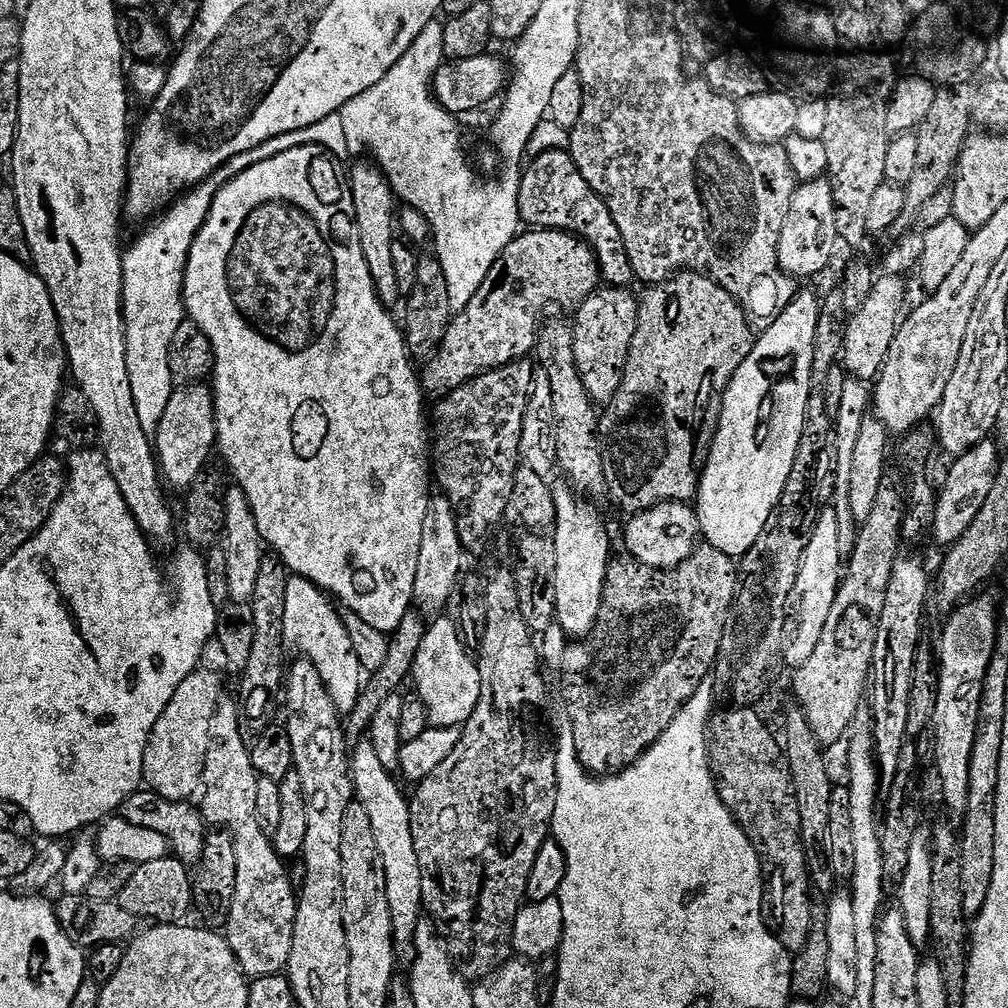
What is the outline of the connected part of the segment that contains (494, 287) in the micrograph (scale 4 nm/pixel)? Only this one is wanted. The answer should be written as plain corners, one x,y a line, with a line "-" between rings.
526,232
502,250
498,262
490,266
486,282
478,286
478,294
453,315
446,338
423,365
424,372
422,368
418,379
429,397
443,398
490,370
531,357
545,319
544,311
551,304
575,309
601,287
600,264
585,240
570,232

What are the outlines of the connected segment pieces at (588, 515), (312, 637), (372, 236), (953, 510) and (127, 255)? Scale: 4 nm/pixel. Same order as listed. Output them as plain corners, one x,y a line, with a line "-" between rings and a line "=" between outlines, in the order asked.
563,486
564,488
557,487
556,493
556,526
552,541
554,542
554,550
558,553
558,606
556,607
556,623
562,626
562,630
570,638
583,638
592,633
592,627
596,625
596,619
600,613
600,607
604,601
604,583
606,582
606,574
608,573
608,565
610,563
610,555
608,556
608,532
604,529
604,520
600,517
600,512
595,508
591,499
585,498
577,494
571,487
=
289,575
286,586
285,645
289,649
297,648
299,655
315,666
318,674
322,674
322,682
326,682
326,690
334,706
341,714
347,714
354,710
354,702
358,702
360,697
362,669
358,654
354,654
354,642
350,642
344,617
339,611
336,613
335,607
337,605
329,599
325,589
301,576
=
371,159
368,160
358,161
353,166
352,173
347,173
346,176
348,189
351,190
354,198
354,218
358,226
358,238
362,241
362,254
366,258
366,266
370,266
370,278
374,278
378,298
386,306
393,306
392,304
396,303
399,305
402,293
395,269
395,262
398,259
398,253
396,253
398,224
394,219
398,200
380,165
=
989,438
951,461
948,477
945,478
944,485
939,485
938,488
936,514
930,529
931,539
936,539
938,543
944,544
943,546
951,546
958,543
962,534
966,534
966,530
970,530
974,518
978,518
978,513
994,486
996,471
1000,469
1002,459
999,450
1001,451
997,441
=
339,115
327,116
309,128
276,136
266,146
254,146
254,150
246,150
230,158
202,183
183,193
159,219
152,222
157,224
149,223
149,228
133,242
132,249
123,253
126,370
130,370
130,390
134,390
138,419
149,434
155,433
158,422
162,422
162,414
166,414
166,402
170,402
174,391
170,374
170,342
174,342
178,326
186,322
184,271
188,265
190,246
194,246
194,238
210,214
210,206
218,190
242,174
242,170
303,144
327,146
333,153
345,151
344,131

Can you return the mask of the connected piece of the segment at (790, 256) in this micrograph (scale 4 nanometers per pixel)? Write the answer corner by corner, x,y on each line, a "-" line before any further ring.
830,179
809,180
797,187
790,198
790,214
782,226
782,238
778,238
778,262
787,276
803,282
807,276
816,276
827,270
832,260
832,251
840,240
835,210

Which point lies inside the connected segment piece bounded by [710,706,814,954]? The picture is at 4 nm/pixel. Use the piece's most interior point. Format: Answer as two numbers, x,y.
753,779

